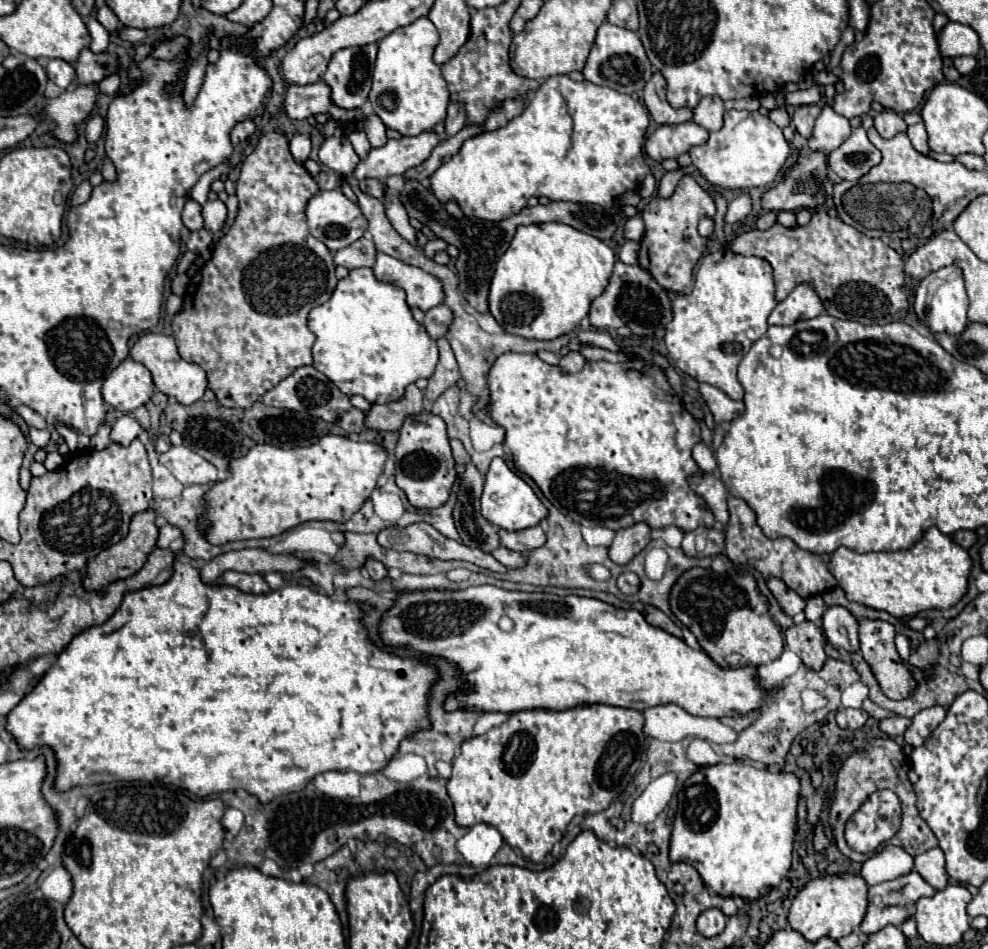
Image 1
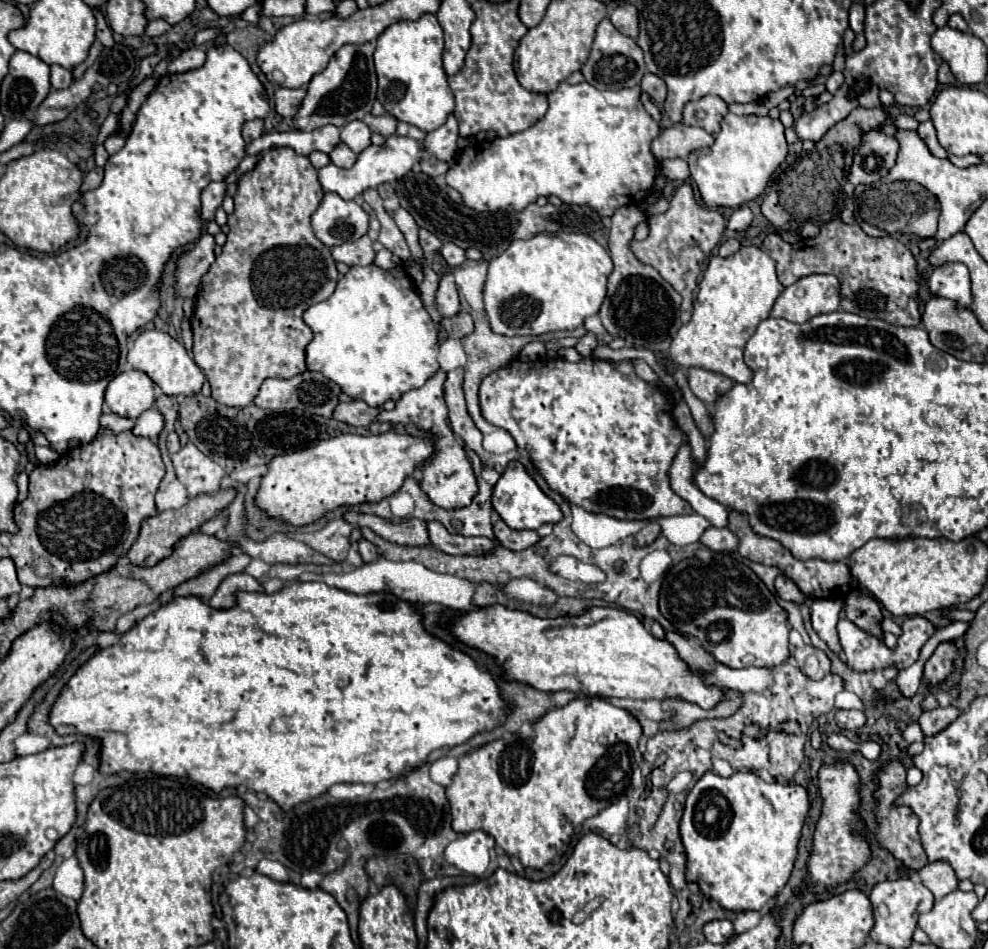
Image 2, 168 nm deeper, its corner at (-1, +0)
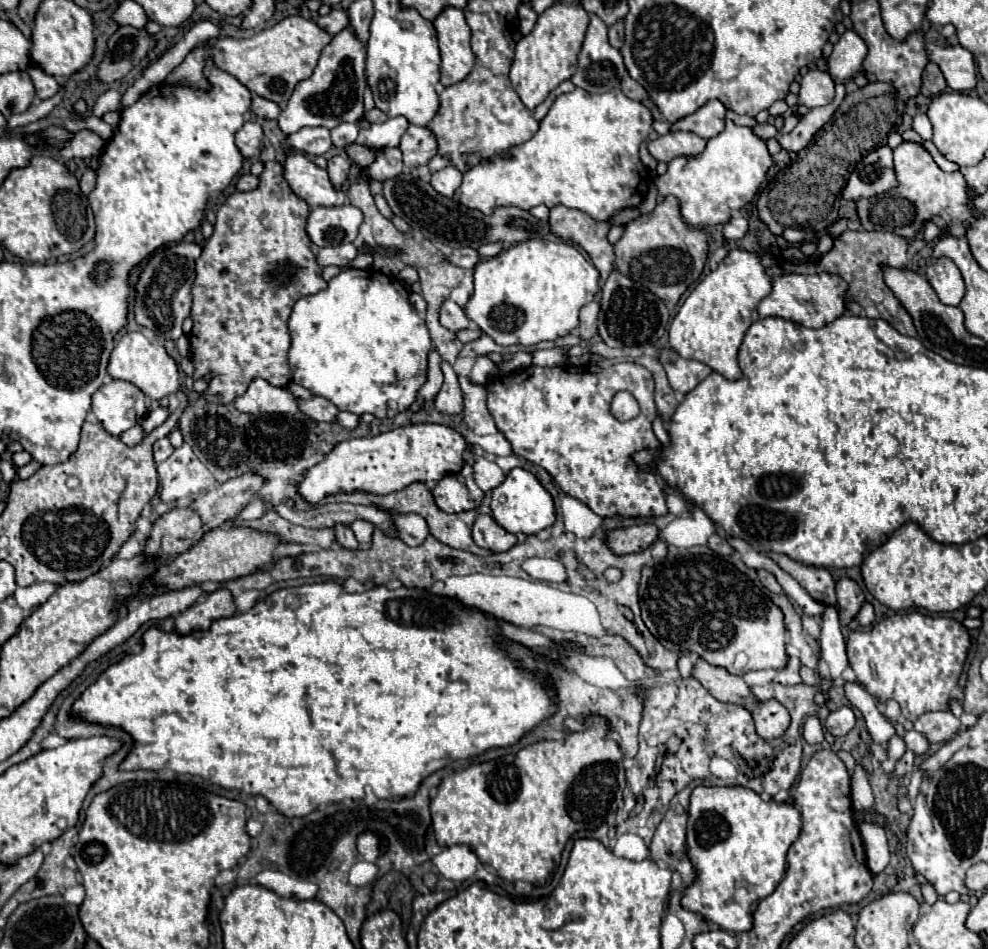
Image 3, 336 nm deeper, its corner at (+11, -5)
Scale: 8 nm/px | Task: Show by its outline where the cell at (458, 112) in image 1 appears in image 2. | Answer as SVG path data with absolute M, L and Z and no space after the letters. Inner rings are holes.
M450 115L442 127L426 133L422 145L424 151L430 153L432 157L446 161L448 165L454 165L460 157L460 149L456 141L458 141L458 121L454 115Z

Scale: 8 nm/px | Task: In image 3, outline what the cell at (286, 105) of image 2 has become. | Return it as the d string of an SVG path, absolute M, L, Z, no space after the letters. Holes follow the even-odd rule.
M256 96L252 100L252 112L258 114L260 118L270 118L270 120L276 120L280 116L280 106L276 102L270 102L262 96Z

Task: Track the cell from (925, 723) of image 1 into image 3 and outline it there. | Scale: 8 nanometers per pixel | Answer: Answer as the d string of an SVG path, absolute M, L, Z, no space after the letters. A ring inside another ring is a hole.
M926 712L914 722L914 730L926 734L932 746L940 746L960 730L960 720L952 712Z

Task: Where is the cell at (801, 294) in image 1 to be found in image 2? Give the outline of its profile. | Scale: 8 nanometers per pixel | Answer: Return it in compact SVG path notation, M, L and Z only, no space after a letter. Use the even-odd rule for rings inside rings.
M808 275L786 287L770 317L782 317L792 323L804 323L816 315L840 309L840 283L834 275Z

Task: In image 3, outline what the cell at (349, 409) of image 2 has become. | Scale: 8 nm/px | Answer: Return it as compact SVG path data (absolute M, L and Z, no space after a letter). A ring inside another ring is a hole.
M316 396L312 400L298 400L298 406L306 416L310 416L318 422L336 422L338 412L340 412L330 400L320 398L320 396Z

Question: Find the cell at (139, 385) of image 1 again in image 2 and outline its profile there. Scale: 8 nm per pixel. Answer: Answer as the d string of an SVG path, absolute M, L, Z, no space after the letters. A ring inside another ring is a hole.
M136 369L124 371L108 383L106 405L112 413L128 419L138 419L142 411L150 409L156 401L152 379Z

